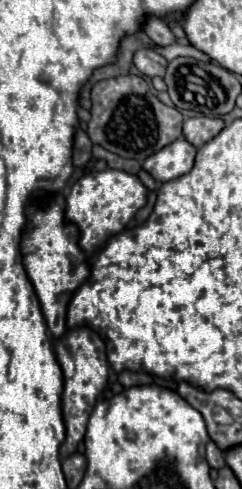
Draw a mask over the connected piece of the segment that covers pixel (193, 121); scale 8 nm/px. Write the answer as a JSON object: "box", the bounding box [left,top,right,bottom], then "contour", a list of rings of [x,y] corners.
{"box":[184,116,224,148],"contour":[[[208,116],[188,118],[184,122],[184,138],[196,148],[200,148],[202,144],[210,142],[222,128],[224,128],[222,118],[208,118]]]}

